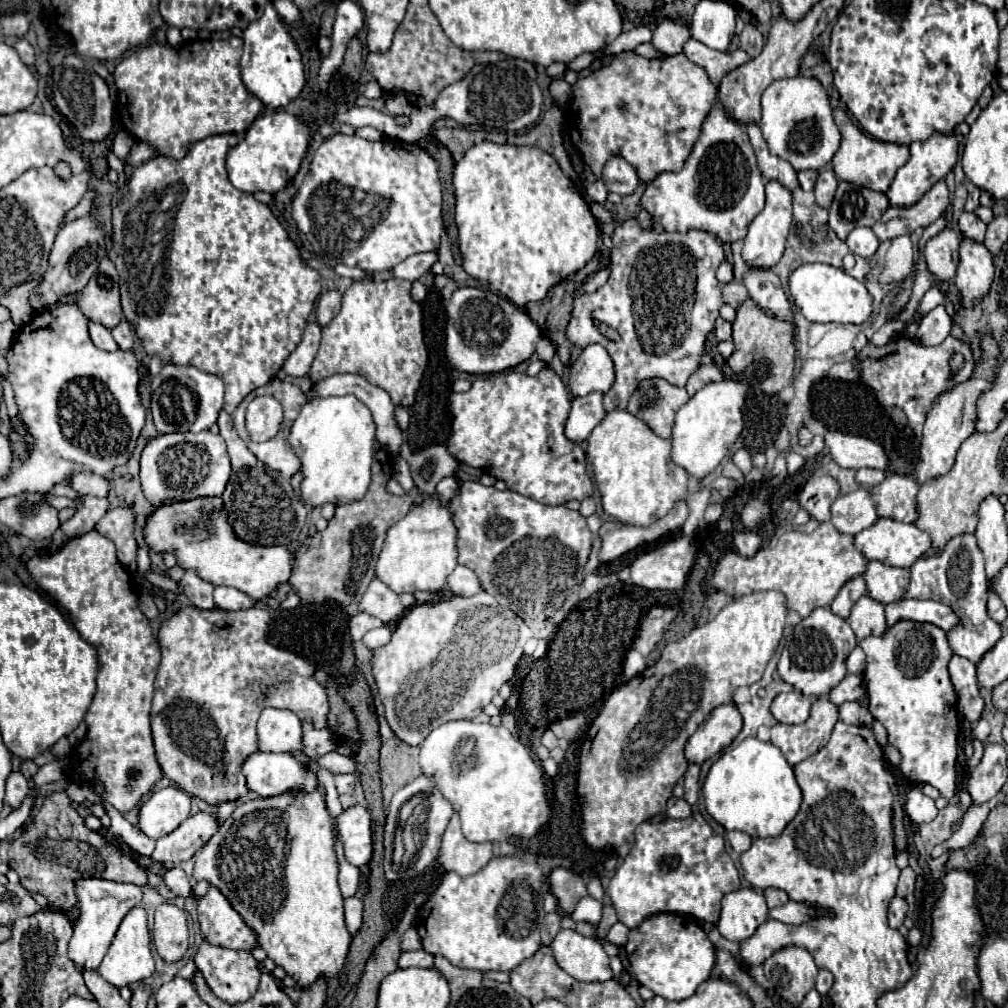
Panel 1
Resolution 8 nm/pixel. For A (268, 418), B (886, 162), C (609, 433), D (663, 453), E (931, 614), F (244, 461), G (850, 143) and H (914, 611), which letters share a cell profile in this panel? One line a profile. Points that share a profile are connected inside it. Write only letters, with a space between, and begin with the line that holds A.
A
B G
C D
E H
F

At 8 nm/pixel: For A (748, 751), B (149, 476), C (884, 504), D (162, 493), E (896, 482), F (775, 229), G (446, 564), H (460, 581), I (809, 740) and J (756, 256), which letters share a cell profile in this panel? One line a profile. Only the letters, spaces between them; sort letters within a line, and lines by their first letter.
A
B D
C E
F J
G
H
I

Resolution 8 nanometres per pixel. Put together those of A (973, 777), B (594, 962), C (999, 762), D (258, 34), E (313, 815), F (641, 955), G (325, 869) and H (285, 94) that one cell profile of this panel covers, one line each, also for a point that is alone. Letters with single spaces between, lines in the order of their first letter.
A C
B
D H
E G
F

